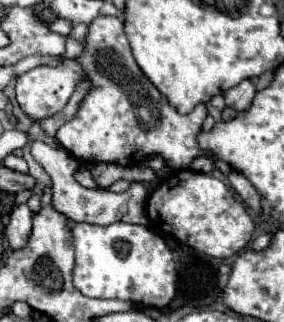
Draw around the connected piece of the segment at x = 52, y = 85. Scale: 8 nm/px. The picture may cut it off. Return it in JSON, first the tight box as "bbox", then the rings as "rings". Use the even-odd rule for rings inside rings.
{"bbox":[17,58,83,122],"rings":[[[63,58],[63,64],[59,66],[37,66],[25,74],[21,74],[17,78],[17,102],[21,106],[21,110],[33,120],[33,122],[41,122],[49,116],[55,116],[57,112],[61,112],[65,108],[65,104],[69,102],[73,88],[77,86],[77,82],[83,80],[83,66],[77,60],[71,58]]]}

